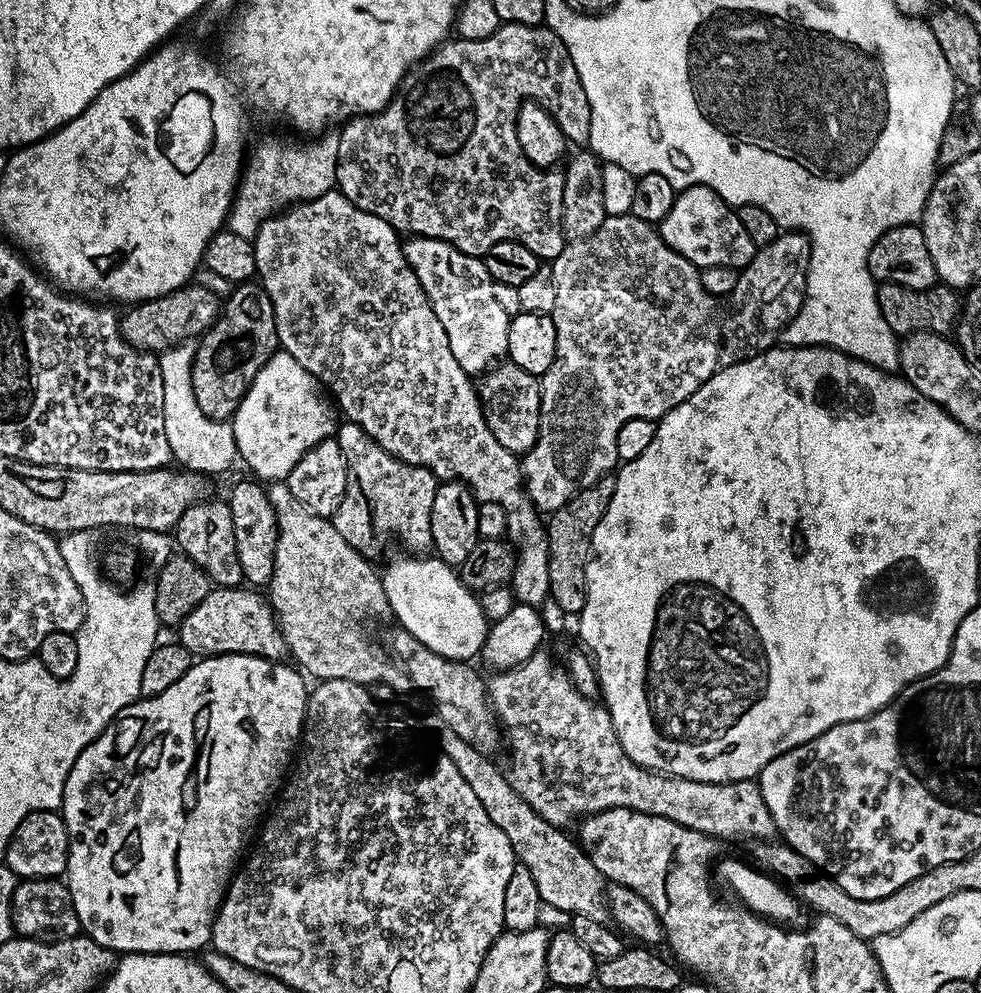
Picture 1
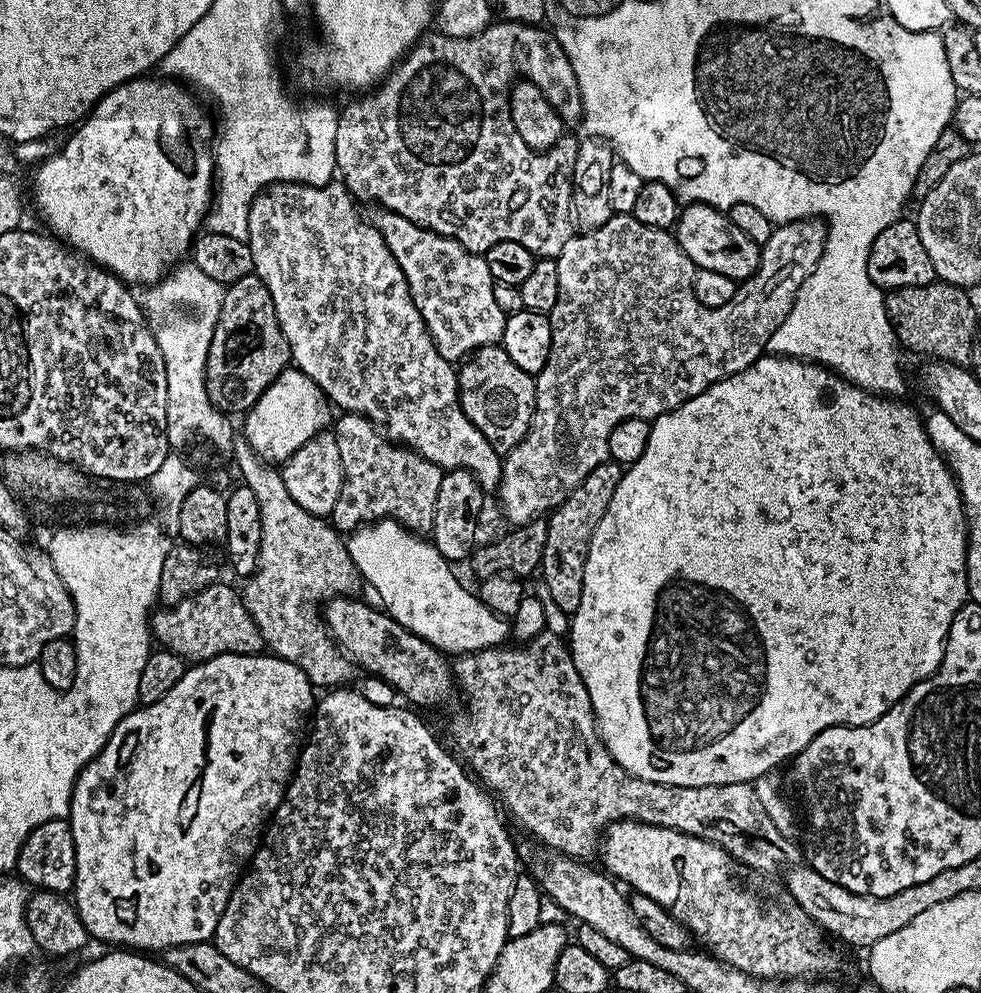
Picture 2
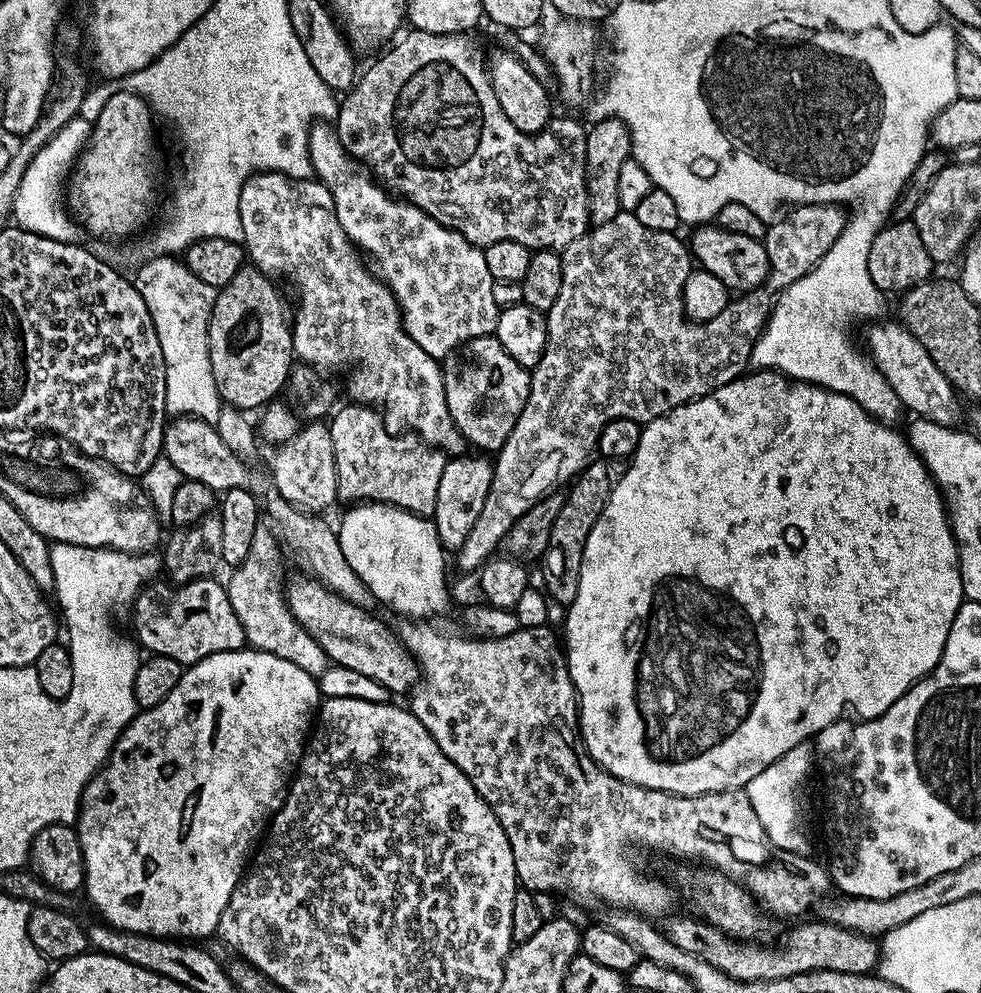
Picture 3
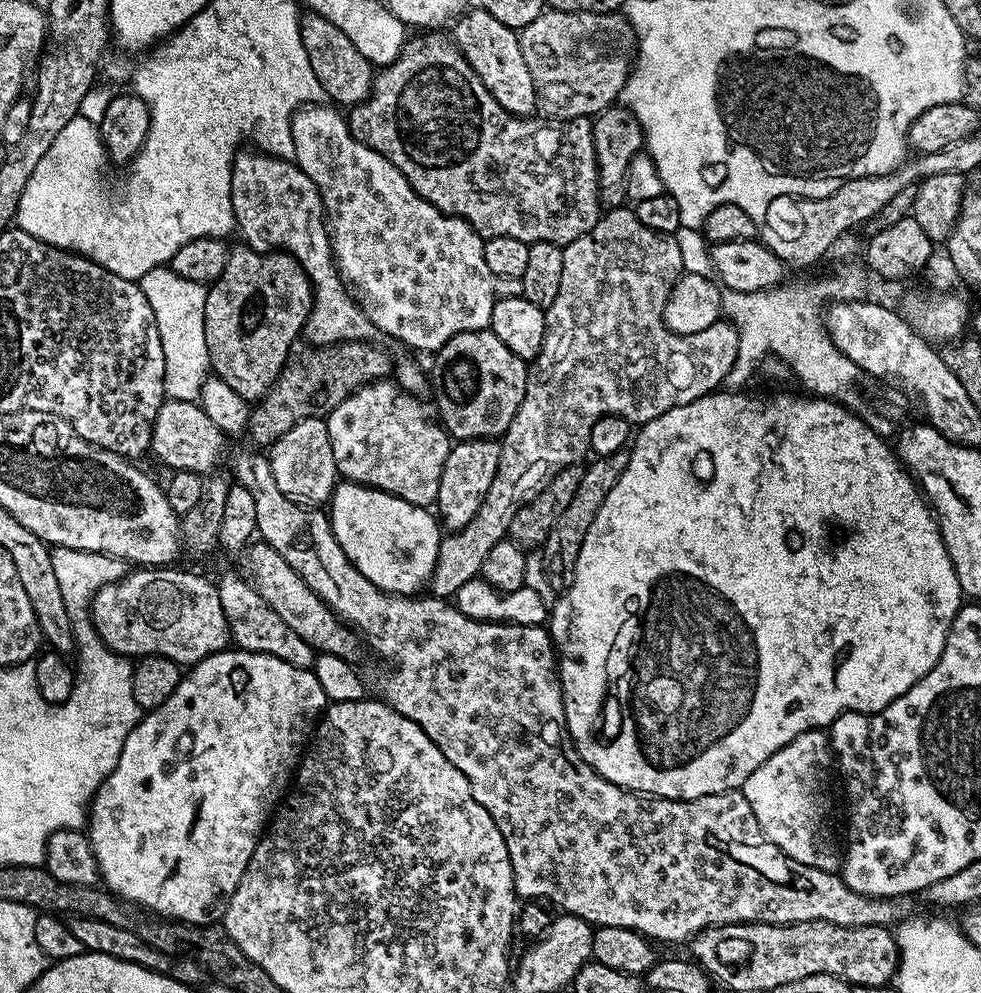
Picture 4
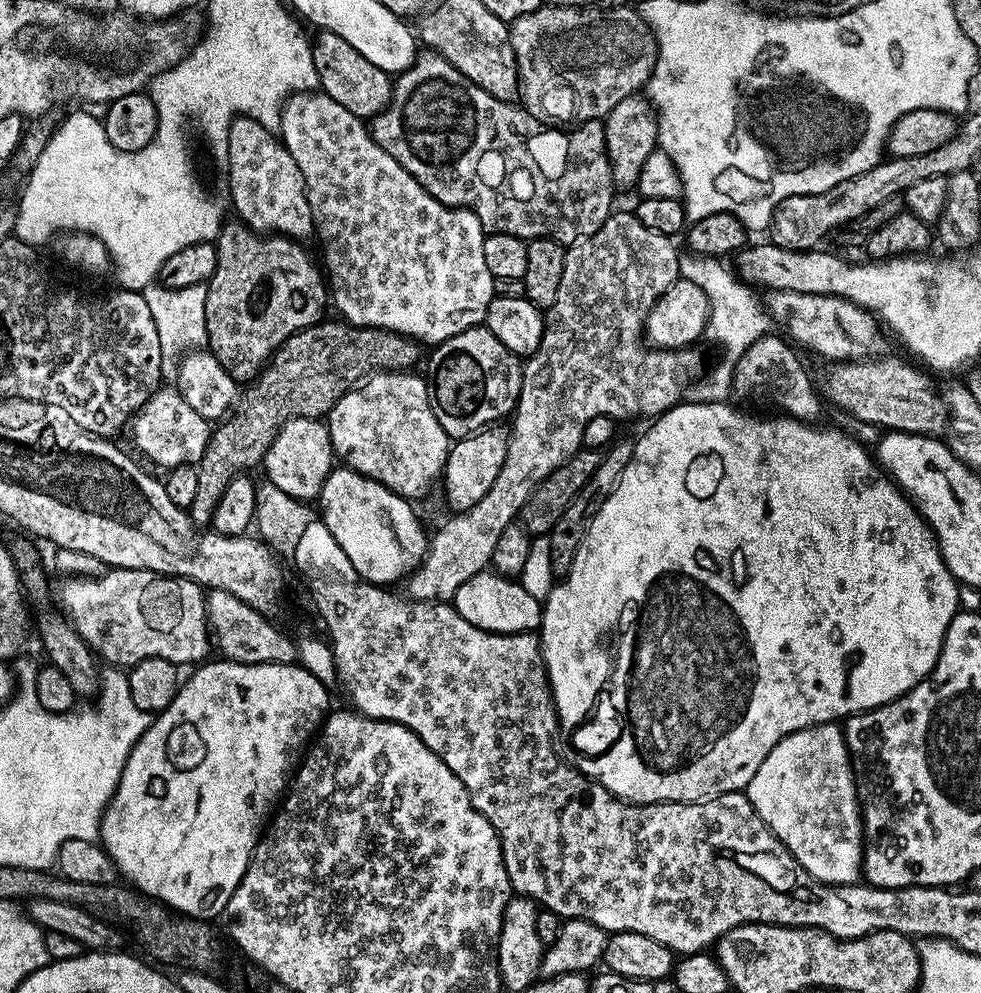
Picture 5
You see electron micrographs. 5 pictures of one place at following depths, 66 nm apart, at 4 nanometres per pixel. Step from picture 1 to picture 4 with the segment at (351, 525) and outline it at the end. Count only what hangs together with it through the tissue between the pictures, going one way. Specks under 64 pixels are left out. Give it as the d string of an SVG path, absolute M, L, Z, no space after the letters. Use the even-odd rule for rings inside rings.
M390 383L364 384L326 417L336 471L345 481L389 492L416 508L431 509L453 441L435 419L424 417L415 395Z

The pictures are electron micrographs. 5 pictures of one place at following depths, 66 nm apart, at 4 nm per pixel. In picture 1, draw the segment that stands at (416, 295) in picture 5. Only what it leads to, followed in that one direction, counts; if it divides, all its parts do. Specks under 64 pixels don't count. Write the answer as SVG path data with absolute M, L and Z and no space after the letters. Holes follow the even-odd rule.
M417 236L404 244L404 257L414 270L418 282L422 286L424 296L430 302L442 330L446 330L446 338L450 342L450 354L454 354L458 366L469 374L483 374L497 362L508 355L508 322L510 317L498 301L494 299L494 281L486 270L483 259L478 256L467 256L452 244L444 240L431 240L429 236Z

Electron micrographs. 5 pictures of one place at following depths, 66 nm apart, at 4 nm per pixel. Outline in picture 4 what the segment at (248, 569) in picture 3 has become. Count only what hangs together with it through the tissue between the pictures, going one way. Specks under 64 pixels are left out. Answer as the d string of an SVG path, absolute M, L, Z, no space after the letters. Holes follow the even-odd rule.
M243 575L224 576L218 580L222 610L226 614L230 640L237 649L245 652L261 652L282 658L282 662L290 662L290 666L311 669L314 664L314 649L305 640L298 638L268 603L256 593L256 589Z

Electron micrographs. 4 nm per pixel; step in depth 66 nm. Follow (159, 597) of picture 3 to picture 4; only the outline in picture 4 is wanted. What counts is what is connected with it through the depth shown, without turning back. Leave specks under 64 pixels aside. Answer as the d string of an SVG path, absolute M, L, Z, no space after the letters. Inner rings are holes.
M140 566L129 571L124 579L99 588L92 599L90 615L104 645L119 656L165 656L178 665L194 666L216 652L225 651L230 644L219 587L196 572L179 572L176 566Z

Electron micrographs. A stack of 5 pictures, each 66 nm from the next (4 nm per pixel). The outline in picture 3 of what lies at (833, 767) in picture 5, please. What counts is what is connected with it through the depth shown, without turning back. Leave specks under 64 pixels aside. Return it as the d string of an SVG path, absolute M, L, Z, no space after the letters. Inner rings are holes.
M805 742L794 746L794 750L786 750L782 758L770 762L762 774L754 774L746 785L750 798L750 806L754 806L754 814L758 814L758 822L762 822L762 830L778 846L787 852L803 853L804 828L800 825L800 787L808 780L808 775L814 772L814 748Z

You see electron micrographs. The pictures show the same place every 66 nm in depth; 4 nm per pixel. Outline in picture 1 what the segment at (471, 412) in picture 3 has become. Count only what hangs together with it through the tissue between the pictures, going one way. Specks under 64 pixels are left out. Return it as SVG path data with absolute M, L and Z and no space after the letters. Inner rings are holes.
M500 362L479 377L478 395L490 434L511 452L523 454L531 450L540 429L539 379L516 364Z

